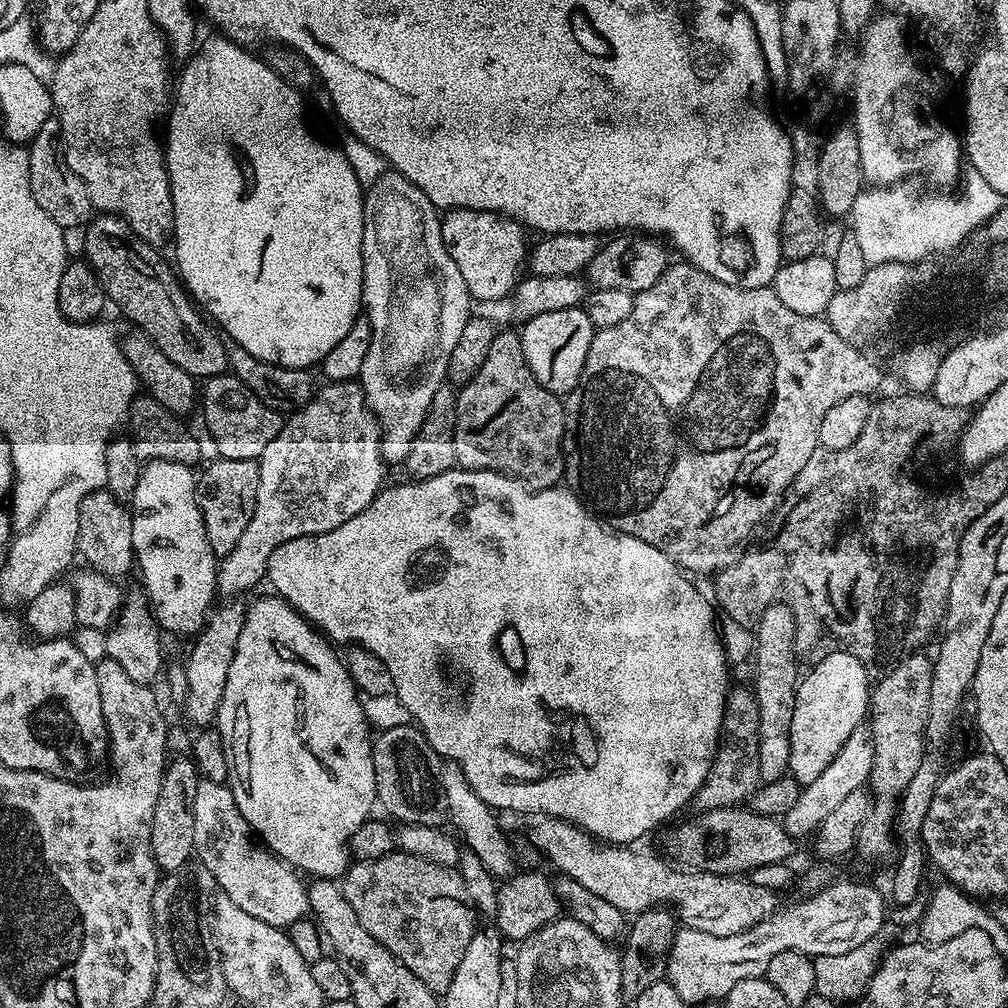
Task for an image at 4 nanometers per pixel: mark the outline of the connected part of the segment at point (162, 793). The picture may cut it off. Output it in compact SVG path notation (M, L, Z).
M187 757L180 758L165 767L162 786L159 788L158 802L154 806L154 819L151 823L150 840L152 857L157 869L161 871L179 871L187 865L187 860L196 848L196 831L191 799L190 784L195 783L198 773L195 764Z

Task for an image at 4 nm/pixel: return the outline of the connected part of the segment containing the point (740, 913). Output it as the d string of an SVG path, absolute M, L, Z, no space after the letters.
M540 818L537 821L532 836L544 847L549 862L558 870L556 872L570 876L622 913L639 914L647 908L671 906L683 927L715 936L729 936L745 932L777 911L777 893L754 886L751 879L716 876L699 870L679 872L648 852L635 852L632 846L601 842L570 820Z

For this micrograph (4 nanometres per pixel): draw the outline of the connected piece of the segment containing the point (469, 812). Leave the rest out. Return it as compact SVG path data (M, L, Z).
M444 760L443 765L442 786L446 786L450 824L453 824L451 827L458 833L459 839L478 854L482 865L486 866L486 870L491 876L495 878L511 877L517 871L516 856L512 853L511 842L504 837L504 832L500 829L499 822L496 821L497 813L486 802L482 802L482 798L478 798L474 786L470 786L470 782L466 778L462 766L458 766L458 762Z

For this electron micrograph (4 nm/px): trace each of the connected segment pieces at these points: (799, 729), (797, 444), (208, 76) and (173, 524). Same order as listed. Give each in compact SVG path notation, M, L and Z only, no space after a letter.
M833 651L816 661L796 685L796 705L789 732L788 772L801 786L819 778L826 766L834 762L846 738L850 738L869 715L870 673L864 664L850 653Z
M679 262L680 264L673 263L670 267L664 271L662 278L658 278L658 282L654 282L654 286L650 286L650 290L642 290L641 292L635 293L632 309L630 314L626 314L626 318L622 322L618 322L618 326L610 326L609 328L601 328L592 337L590 344L590 354L586 354L586 366L582 370L580 375L580 387L578 391L567 393L566 399L564 400L564 444L566 445L566 467L564 470L564 480L566 481L567 487L571 491L575 492L581 500L584 501L589 512L595 514L607 527L621 532L622 534L630 534L634 538L642 538L642 542L650 542L650 546L654 546L654 550L662 550L662 554L666 554L666 558L670 558L670 562L674 562L683 570L685 573L693 574L692 572L709 572L709 574L715 574L722 571L726 566L730 566L734 562L738 562L738 558L746 549L749 547L750 541L748 539L754 536L757 531L755 526L752 524L754 518L759 523L763 523L763 520L775 512L776 507L782 502L774 502L772 505L772 498L764 500L764 504L760 502L760 514L744 514L740 516L740 522L728 522L728 524L722 524L722 518L718 522L718 518L714 518L714 524L708 524L710 522L710 516L716 516L720 512L714 510L714 504L718 502L720 494L722 492L732 492L734 490L734 484L732 488L728 488L728 482L736 470L736 466L740 464L740 460L756 450L758 446L766 444L766 442L774 442L778 446L790 446L790 474L794 470L802 470L802 462L806 462L810 458L810 454L814 454L820 448L820 439L818 438L818 426L822 426L822 417L825 416L826 410L830 410L834 406L834 402L842 402L842 398L850 398L851 396L867 396L871 397L872 392L876 392L880 388L880 368L871 360L868 356L863 356L861 349L854 344L848 344L842 338L838 338L834 334L834 330L828 325L827 319L819 316L803 316L802 314L794 314L794 310L790 310L787 306L782 306L782 298L778 298L776 289L769 286L767 288L739 288L738 286L730 286L726 282L718 282L718 278L714 278L710 274L706 274L702 270L698 270L694 265L687 262Z
M220 38L221 40L208 40L204 45L201 43L199 47L191 53L188 65L184 68L184 73L180 76L180 85L175 85L174 99L170 104L170 111L166 116L166 124L168 120L168 140L163 145L164 163L168 165L168 181L172 187L172 205L174 206L174 245L176 244L176 260L174 259L174 268L178 273L187 293L192 297L193 301L215 323L218 325L219 331L225 336L234 338L234 342L238 342L238 346L242 346L245 350L250 350L250 354L254 354L254 358L262 358L271 364L281 364L283 368L307 368L311 369L312 364L319 365L323 361L326 354L330 354L330 350L334 350L334 346L338 346L338 342L342 342L342 338L346 338L346 334L352 328L358 319L358 313L362 308L362 297L364 294L364 263L362 262L362 230L364 229L364 198L365 189L358 182L358 178L354 174L354 170L350 166L350 162L346 159L343 151L338 147L331 148L328 144L323 144L320 140L312 137L312 132L308 129L308 124L304 121L304 104L301 93L297 92L284 81L277 72L271 68L264 58L259 55L251 56L247 47L241 46L235 40Z
M147 461L140 469L140 477L130 499L130 511L134 564L138 572L140 568L140 576L144 579L142 592L150 601L157 624L165 633L177 632L180 636L195 637L206 623L206 613L213 607L212 594L216 594L218 590L216 587L218 560L206 538L206 526L198 495L197 473L191 467L177 461Z

